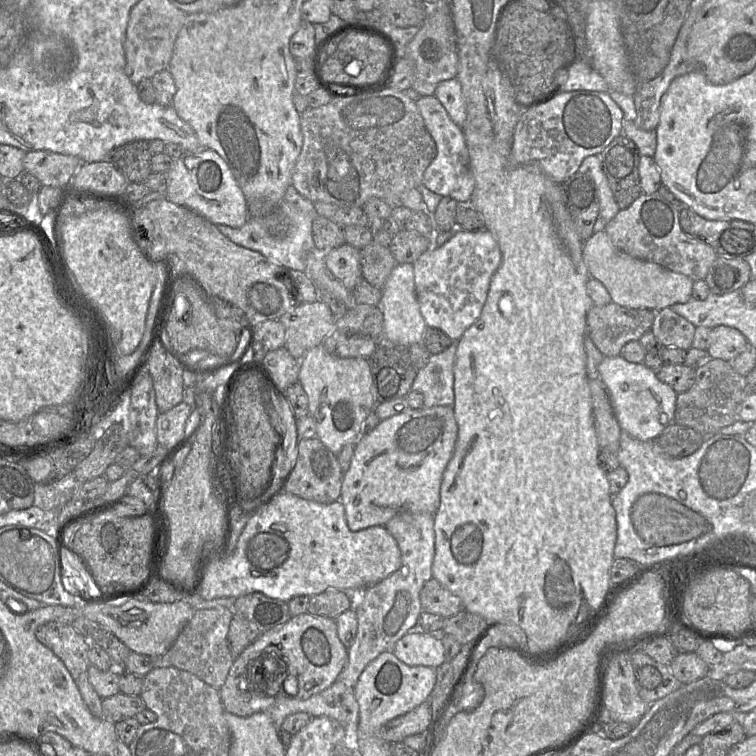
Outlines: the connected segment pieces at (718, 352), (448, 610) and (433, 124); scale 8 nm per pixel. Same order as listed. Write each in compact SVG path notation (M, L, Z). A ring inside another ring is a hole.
M717 326L710 330L710 345L707 353L710 358L731 362L746 350L747 339L738 330Z
M434 577L424 584L420 601L424 612L438 614L444 618L452 617L463 609L461 599Z
M435 95L421 96L415 103L437 148L435 158L423 174L422 184L442 197L468 202L475 188L475 180L470 170L469 152L462 128L451 120Z

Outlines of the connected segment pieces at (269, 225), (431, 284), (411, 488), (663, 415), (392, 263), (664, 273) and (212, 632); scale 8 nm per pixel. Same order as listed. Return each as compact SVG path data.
M290 185L277 209L265 217L249 217L240 228L224 224L216 225L219 231L235 244L258 251L286 270L305 271L306 254L316 250L312 234L312 222L318 216L313 202L303 197Z
M456 228L444 244L439 246L433 244L413 263L417 299L426 325L441 330L457 342L481 315L491 279L501 261L502 254L498 242L487 229L465 231Z
M435 406L431 408L422 407L420 409L408 408L402 413L394 415L385 420L381 420L378 426L376 426L372 431L364 435L355 445L350 467L348 471L343 474L339 501L341 501L345 508L345 516L349 529L353 532L356 532L372 526L385 526L385 524L390 519L402 512L435 514L440 505L440 488L443 473L453 455L457 436L458 425L455 419L454 410L452 406Z
M620 355L604 357L598 371L623 432L641 441L655 440L673 422L678 393L661 382L644 363L630 363Z
M372 241L359 251L363 278L374 287L382 289L390 273L398 264L390 248Z
M604 231L594 233L584 242L583 258L590 277L600 281L609 292L612 302L622 307L658 312L674 304L687 303L692 298L693 279L620 252Z
M226 607L195 610L192 619L184 626L169 650L163 655L150 656L154 668L175 667L197 676L213 688L220 689L234 660L227 646L227 634L233 614L233 611Z

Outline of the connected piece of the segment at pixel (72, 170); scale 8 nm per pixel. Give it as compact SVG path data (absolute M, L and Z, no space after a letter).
M47 150L27 152L23 161L24 172L37 177L43 186L61 188L61 191L68 191L83 164L78 157Z

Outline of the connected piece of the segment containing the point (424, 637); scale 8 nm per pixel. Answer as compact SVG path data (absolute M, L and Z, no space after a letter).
M428 632L407 633L396 642L393 653L410 666L437 668L446 660L440 635Z

